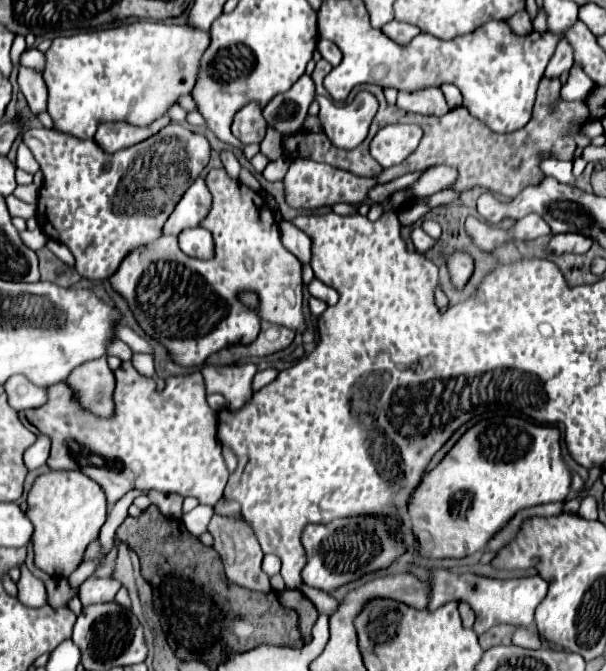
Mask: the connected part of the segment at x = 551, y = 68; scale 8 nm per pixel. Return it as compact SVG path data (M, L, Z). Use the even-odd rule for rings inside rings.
M562 41L562 43L558 45L558 49L556 49L556 55L550 59L544 77L546 77L546 79L560 77L562 73L568 73L570 67L572 67L572 47L570 47L566 41Z

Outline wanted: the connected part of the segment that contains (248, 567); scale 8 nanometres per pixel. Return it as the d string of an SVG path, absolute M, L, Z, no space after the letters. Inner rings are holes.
M214 515L208 531L214 537L214 549L222 557L226 577L254 591L254 563L262 563L262 549L250 525L244 519Z

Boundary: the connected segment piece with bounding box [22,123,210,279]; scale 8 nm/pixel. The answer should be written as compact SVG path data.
M170 123L154 137L128 147L116 155L102 153L94 139L78 139L74 135L60 133L56 129L26 129L22 135L24 145L32 151L34 159L44 171L44 185L38 199L38 223L40 229L54 241L66 245L74 259L76 271L86 279L108 279L120 263L134 251L134 247L152 243L162 237L162 227L186 189L196 181L202 169L208 165L210 143L204 135L188 131L184 125Z

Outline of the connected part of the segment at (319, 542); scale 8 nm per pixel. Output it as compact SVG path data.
M354 517L354 519L338 519L328 525L308 525L302 533L302 545L306 547L306 567L302 569L302 579L306 585L332 591L344 583L350 583L364 573L386 569L398 555L402 555L404 547L396 543L386 531L380 519L374 517Z

